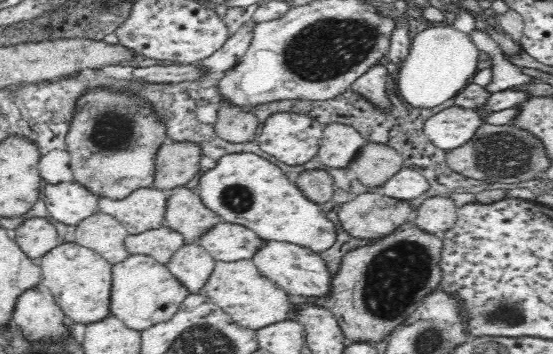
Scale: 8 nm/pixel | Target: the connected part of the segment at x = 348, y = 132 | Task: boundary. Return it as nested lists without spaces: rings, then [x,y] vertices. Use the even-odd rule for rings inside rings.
[[[331,123],[323,128],[323,138],[317,156],[324,166],[346,168],[366,143],[353,127]]]

